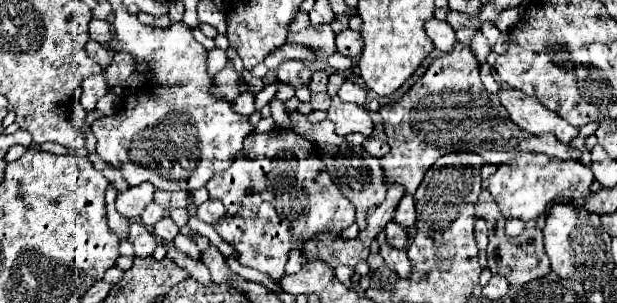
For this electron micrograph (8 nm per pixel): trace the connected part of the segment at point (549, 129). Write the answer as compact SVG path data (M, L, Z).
M519 89L499 91L499 101L509 111L511 121L531 135L553 133L559 143L569 143L579 135L577 127L569 125L565 119L557 117L557 113L545 109L535 97L529 97Z

